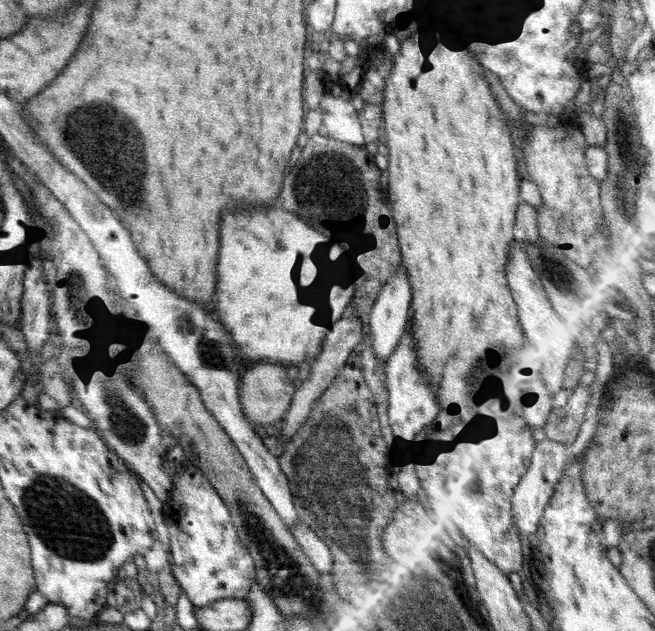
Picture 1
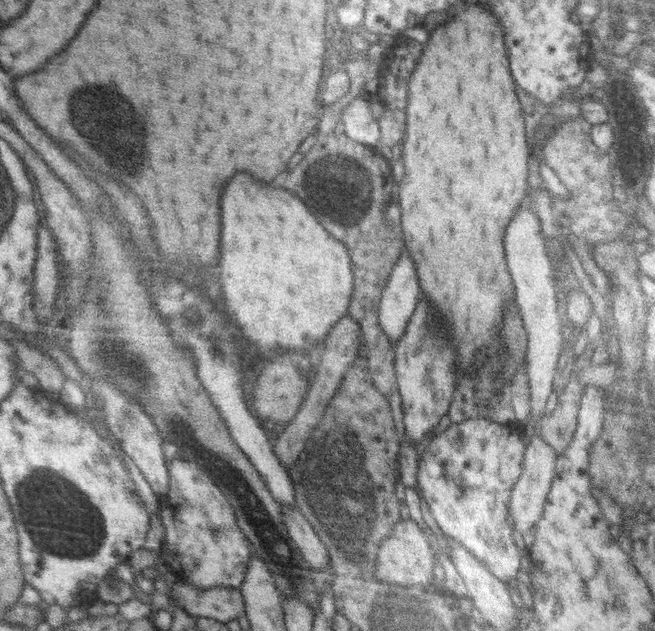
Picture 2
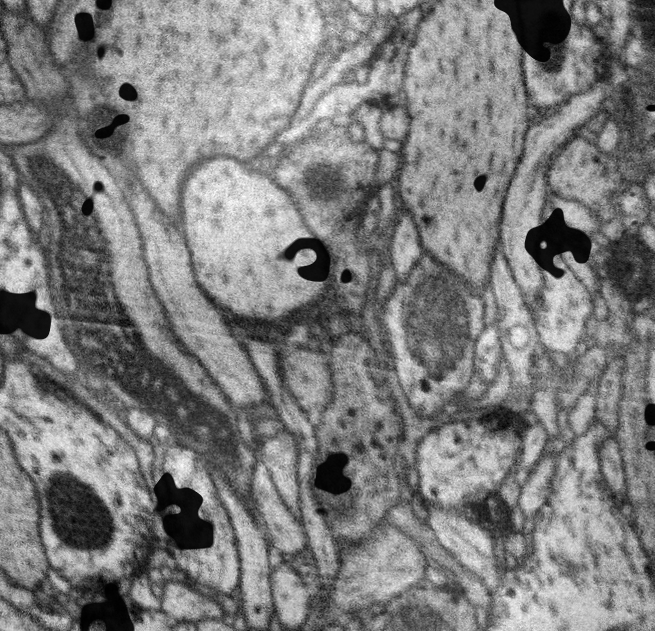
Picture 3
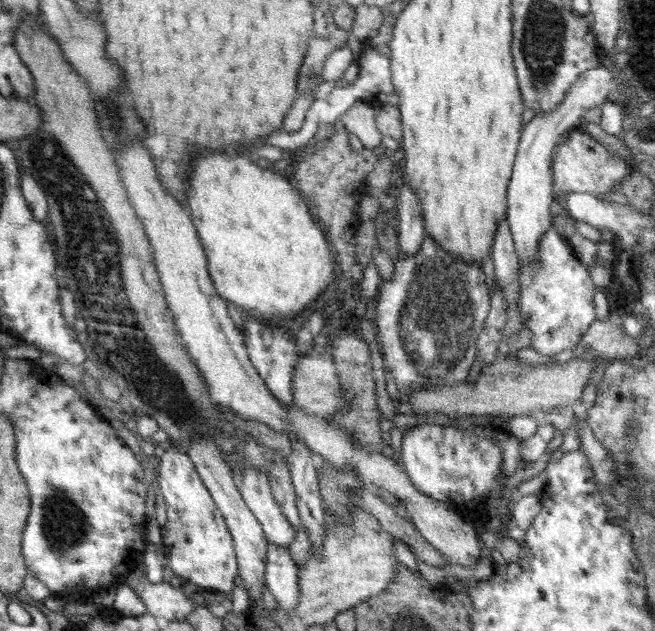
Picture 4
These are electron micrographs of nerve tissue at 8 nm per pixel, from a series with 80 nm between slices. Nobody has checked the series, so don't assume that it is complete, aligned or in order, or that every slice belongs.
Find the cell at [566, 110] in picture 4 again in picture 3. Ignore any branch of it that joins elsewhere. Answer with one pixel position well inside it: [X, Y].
[520, 225]

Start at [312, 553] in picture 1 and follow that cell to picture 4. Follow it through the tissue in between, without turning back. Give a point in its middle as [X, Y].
[255, 489]

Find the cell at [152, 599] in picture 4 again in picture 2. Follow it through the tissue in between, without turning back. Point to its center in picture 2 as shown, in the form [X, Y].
[225, 605]

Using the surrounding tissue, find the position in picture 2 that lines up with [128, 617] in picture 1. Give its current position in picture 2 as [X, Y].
[121, 610]

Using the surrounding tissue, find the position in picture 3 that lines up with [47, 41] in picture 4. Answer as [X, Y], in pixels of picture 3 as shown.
[41, 56]

